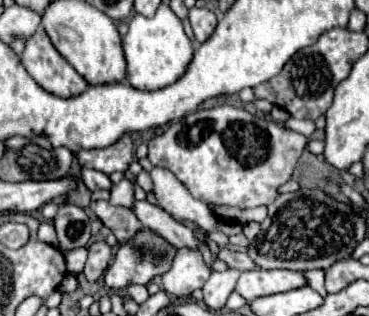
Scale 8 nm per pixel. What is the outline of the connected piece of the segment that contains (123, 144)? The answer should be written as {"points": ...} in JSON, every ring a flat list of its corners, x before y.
{"points":[[124,134,118,142,102,150,80,150,78,162,84,168,94,168,104,174,112,172,126,172,130,162,134,160,134,146,128,134]]}

